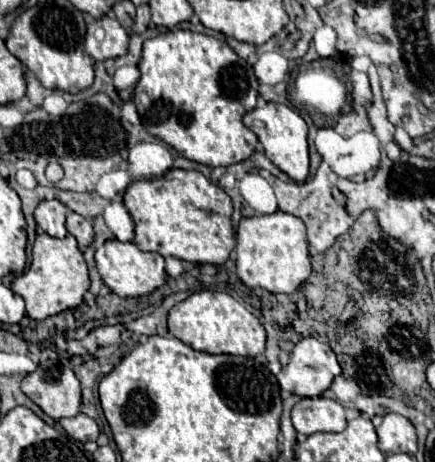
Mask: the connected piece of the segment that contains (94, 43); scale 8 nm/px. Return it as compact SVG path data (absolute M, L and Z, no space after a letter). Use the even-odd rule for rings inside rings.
M103 16L103 18L99 18L87 26L85 52L89 56L93 56L95 60L125 56L127 48L129 48L129 34L113 16ZM99 28L103 30L101 40L95 36L95 32Z

